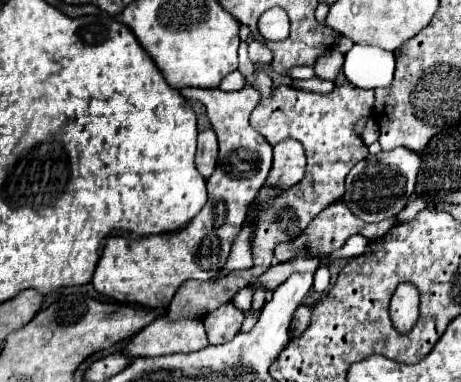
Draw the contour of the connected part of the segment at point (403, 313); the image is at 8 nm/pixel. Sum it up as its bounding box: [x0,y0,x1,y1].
[389,283,419,331]

